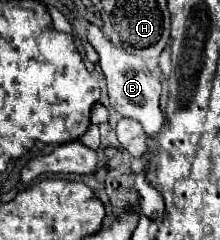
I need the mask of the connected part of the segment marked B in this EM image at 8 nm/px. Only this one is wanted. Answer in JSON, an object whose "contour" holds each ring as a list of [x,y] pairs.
{"contour":[[[96,25],[88,27],[88,41],[90,41],[90,45],[96,49],[96,53],[100,57],[98,65],[102,67],[102,73],[104,73],[106,83],[108,83],[110,105],[122,117],[136,119],[144,127],[148,137],[156,137],[158,131],[164,125],[164,115],[160,113],[160,105],[158,105],[158,99],[160,99],[160,81],[154,79],[154,75],[146,67],[146,63],[138,55],[128,53],[126,49],[116,47],[112,41],[108,41],[104,37],[104,33],[100,31],[100,27],[96,27]]]}

